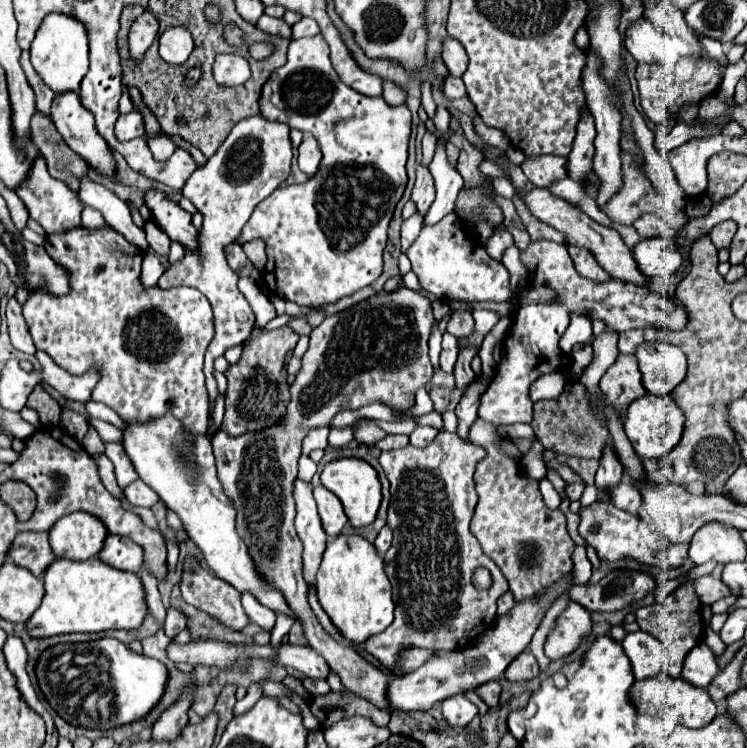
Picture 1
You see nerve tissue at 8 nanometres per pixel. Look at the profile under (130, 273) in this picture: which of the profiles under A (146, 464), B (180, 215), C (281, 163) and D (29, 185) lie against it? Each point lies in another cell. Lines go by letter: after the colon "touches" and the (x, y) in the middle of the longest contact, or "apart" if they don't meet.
A: touches (163, 415)
B: apart
C: touches (211, 337)
D: touches (64, 231)

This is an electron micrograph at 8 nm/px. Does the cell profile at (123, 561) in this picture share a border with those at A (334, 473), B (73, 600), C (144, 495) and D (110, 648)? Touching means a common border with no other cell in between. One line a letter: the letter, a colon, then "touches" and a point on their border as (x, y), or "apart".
A: apart
B: touches (115, 567)
C: apart
D: apart

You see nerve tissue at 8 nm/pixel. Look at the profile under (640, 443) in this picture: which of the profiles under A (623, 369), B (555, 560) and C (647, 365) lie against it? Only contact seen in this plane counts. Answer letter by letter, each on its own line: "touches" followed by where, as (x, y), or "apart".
A: touches (633, 401)
B: apart
C: touches (659, 394)

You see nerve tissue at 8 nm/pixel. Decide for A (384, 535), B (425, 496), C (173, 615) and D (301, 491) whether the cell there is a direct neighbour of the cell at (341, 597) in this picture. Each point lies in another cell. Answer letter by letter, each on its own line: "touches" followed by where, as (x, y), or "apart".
A: touches (377, 551)
B: touches (392, 599)
C: apart
D: touches (320, 562)

